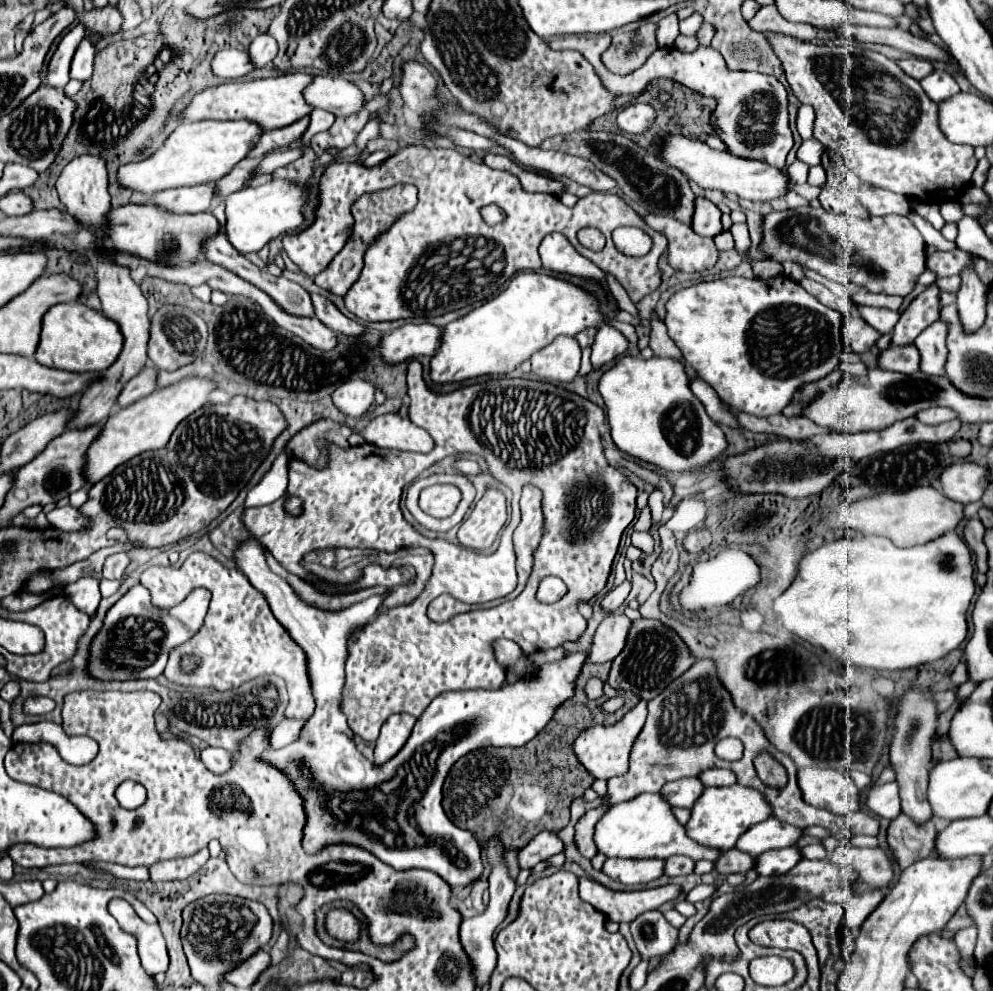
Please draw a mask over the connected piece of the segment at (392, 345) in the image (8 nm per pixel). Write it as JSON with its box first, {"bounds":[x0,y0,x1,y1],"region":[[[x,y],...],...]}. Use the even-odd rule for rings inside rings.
{"bounds":[380,323,442,363],"region":[[[432,323],[402,325],[400,329],[382,337],[380,353],[386,363],[400,363],[422,355],[434,355],[442,341],[442,327]]]}

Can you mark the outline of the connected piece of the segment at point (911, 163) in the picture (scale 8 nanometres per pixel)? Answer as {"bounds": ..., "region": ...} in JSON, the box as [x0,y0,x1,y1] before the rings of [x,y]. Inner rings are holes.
{"bounds":[766,33,976,203],"region":[[[766,33],[766,37],[770,37],[774,53],[784,65],[792,95],[800,103],[812,105],[816,111],[814,137],[826,149],[836,151],[860,181],[878,189],[906,195],[908,199],[914,197],[922,203],[942,203],[950,197],[956,197],[960,189],[970,183],[972,171],[976,169],[974,147],[950,143],[942,135],[938,129],[936,103],[932,103],[930,97],[926,97],[926,93],[920,89],[920,83],[898,69],[894,61],[876,51],[864,51],[856,55],[850,51],[850,47],[818,47],[778,33]]]}

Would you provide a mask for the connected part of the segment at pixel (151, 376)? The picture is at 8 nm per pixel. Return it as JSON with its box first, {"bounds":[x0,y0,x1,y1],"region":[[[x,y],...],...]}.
{"bounds":[118,363,158,407],"region":[[[148,363],[136,377],[132,377],[124,385],[124,389],[122,389],[120,397],[118,397],[118,405],[126,407],[126,405],[132,405],[134,401],[150,395],[156,389],[156,375],[158,375],[156,367]]]}

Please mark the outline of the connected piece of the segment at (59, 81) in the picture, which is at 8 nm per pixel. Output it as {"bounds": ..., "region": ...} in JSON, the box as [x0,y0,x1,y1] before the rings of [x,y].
{"bounds":[42,23,84,89],"region":[[[80,23],[62,37],[56,53],[52,55],[52,59],[48,63],[48,71],[42,77],[44,85],[62,89],[70,81],[70,77],[68,77],[70,57],[74,57],[74,49],[78,47],[78,41],[82,41],[82,37],[84,37],[84,27]]]}

